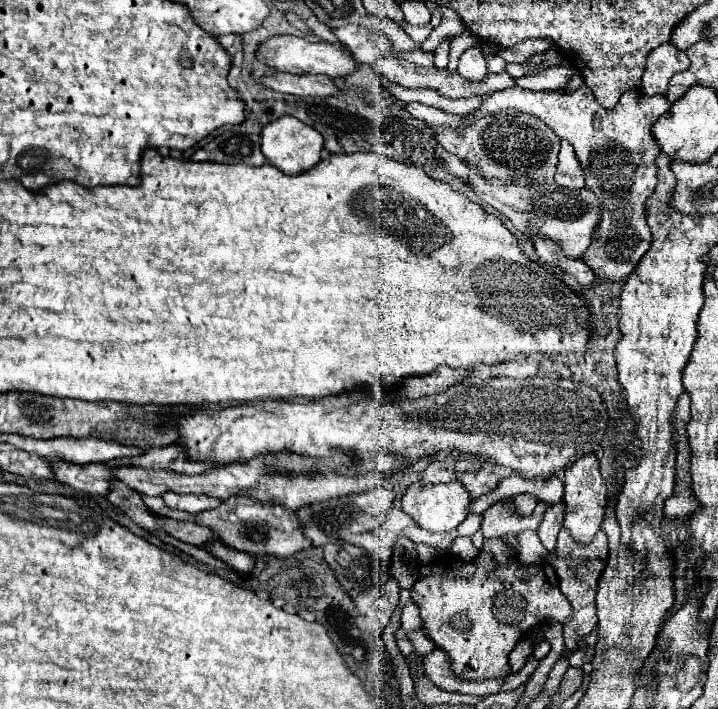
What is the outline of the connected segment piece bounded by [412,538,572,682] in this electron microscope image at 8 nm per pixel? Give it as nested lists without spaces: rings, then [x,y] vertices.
[[[488,540],[490,550],[480,550],[472,562],[462,562],[454,556],[446,556],[438,562],[426,564],[420,568],[420,578],[412,586],[412,602],[420,608],[422,628],[426,636],[450,656],[452,672],[460,680],[488,680],[488,678],[506,678],[510,674],[508,654],[514,644],[526,638],[536,626],[544,622],[568,622],[572,608],[568,598],[554,586],[548,584],[542,566],[526,566],[510,556],[510,548],[500,540]]]

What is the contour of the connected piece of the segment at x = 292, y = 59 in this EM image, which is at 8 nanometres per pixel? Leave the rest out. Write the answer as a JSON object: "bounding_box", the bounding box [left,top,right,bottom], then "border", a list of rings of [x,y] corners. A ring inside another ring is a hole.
{"bounding_box":[256,36,356,78],"border":[[[272,36],[270,40],[262,42],[256,50],[256,58],[280,72],[290,74],[326,74],[332,78],[344,78],[346,74],[356,70],[356,62],[350,52],[342,44],[328,44],[328,42],[308,42],[296,36]]]}

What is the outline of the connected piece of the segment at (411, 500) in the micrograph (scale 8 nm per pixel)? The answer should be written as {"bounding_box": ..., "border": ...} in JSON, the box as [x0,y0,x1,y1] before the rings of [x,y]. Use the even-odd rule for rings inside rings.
{"bounding_box":[402,480,472,532],"border":[[[454,480],[448,484],[410,484],[404,498],[402,498],[402,510],[414,518],[414,522],[424,528],[424,530],[432,530],[432,532],[450,532],[456,530],[466,516],[470,514],[470,504],[472,498],[468,496],[468,490],[464,490],[464,486]]]}

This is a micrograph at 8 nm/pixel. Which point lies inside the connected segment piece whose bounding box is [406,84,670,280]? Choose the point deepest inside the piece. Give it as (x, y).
(615, 147)

